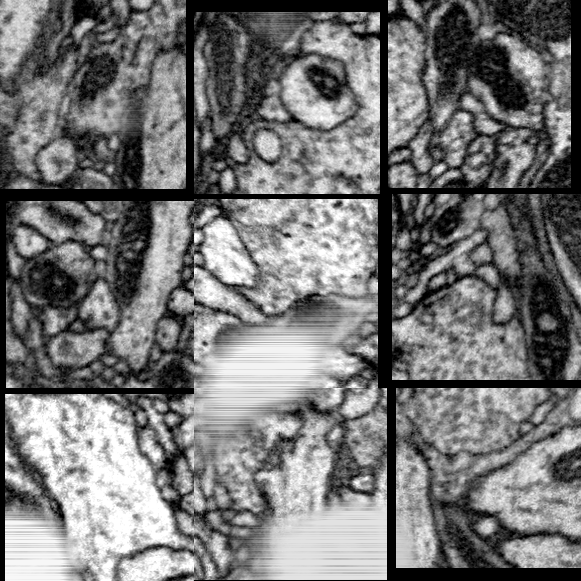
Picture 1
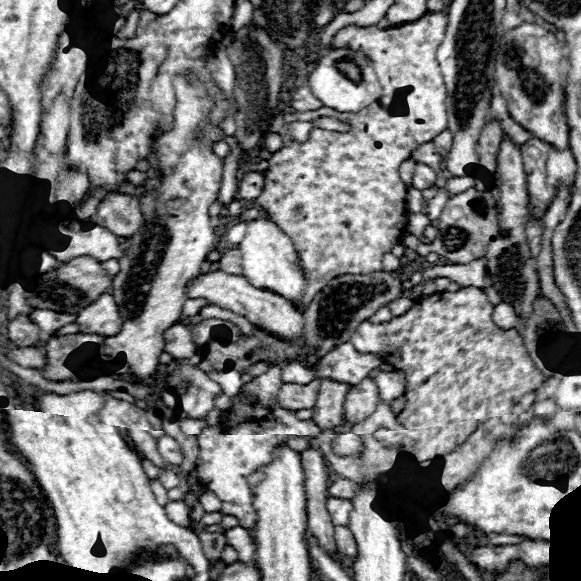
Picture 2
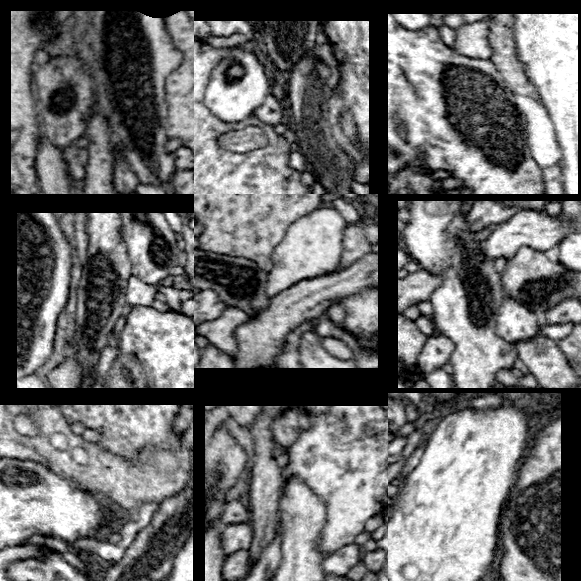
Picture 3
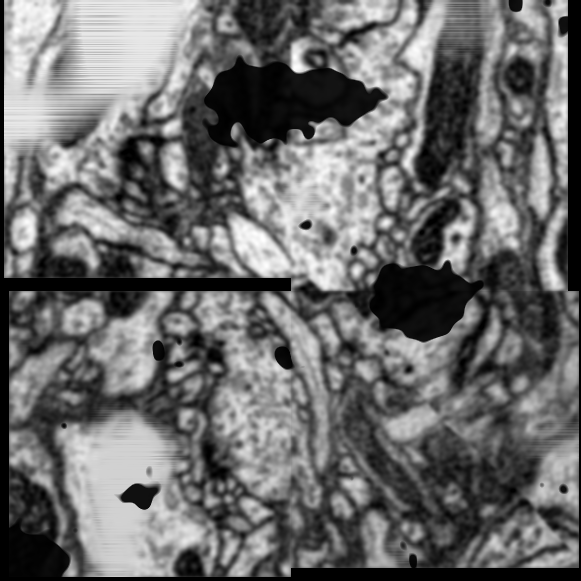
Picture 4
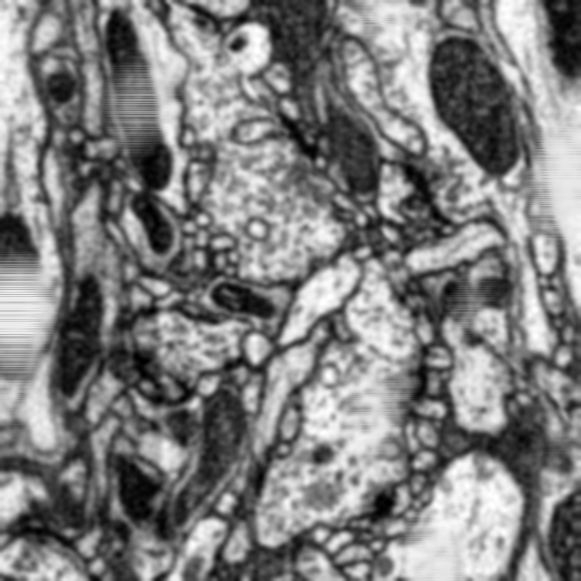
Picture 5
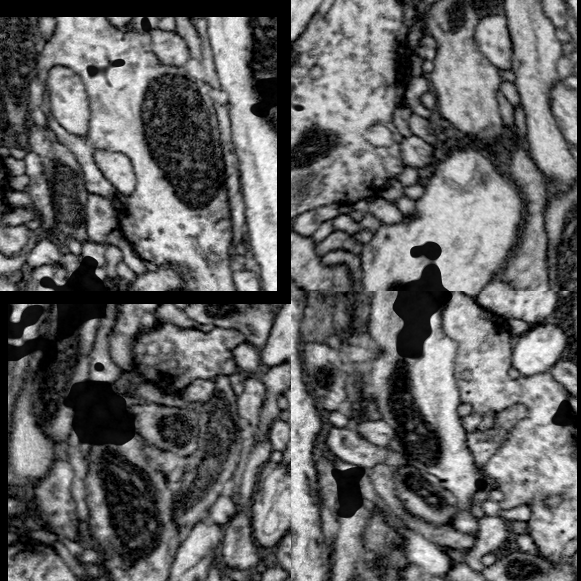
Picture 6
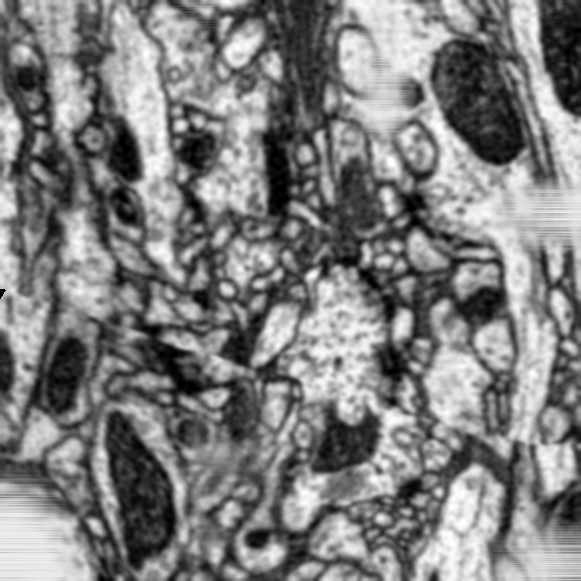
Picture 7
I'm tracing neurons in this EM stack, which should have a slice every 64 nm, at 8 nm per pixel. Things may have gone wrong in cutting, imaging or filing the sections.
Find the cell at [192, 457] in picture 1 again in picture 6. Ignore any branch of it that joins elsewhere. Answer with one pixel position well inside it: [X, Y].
[417, 153]

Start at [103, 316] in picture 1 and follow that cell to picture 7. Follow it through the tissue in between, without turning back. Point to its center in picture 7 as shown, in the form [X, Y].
[493, 339]

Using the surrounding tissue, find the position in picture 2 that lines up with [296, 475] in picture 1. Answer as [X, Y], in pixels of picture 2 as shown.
[278, 479]

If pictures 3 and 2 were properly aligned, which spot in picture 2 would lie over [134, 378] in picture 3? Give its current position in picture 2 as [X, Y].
[474, 351]

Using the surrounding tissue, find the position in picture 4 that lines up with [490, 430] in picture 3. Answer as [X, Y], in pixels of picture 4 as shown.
[81, 424]

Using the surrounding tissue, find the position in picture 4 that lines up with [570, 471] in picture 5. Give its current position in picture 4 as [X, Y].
[25, 459]

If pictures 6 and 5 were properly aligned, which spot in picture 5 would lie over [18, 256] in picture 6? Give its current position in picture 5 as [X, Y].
[339, 254]

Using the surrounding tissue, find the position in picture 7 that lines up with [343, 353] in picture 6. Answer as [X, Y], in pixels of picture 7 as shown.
[51, 54]

